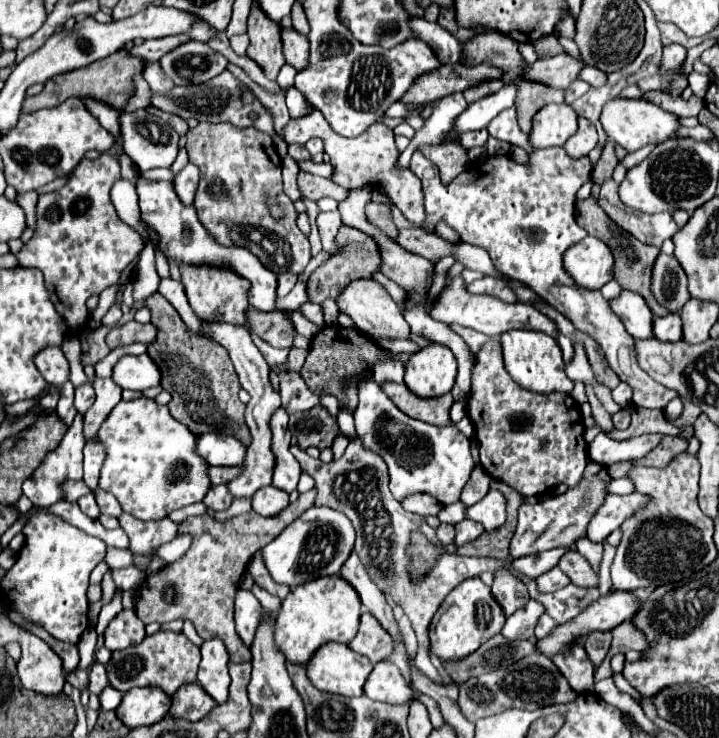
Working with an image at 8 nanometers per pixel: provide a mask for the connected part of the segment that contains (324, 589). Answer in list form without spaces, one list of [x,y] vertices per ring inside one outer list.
[[[338,574],[316,578],[288,592],[276,618],[274,638],[286,660],[306,664],[312,654],[326,642],[350,642],[356,636],[360,620],[360,596]]]

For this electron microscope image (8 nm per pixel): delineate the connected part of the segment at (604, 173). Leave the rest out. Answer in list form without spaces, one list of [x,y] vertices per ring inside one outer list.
[[[606,142],[606,146],[604,146],[604,150],[602,150],[602,156],[600,156],[600,160],[598,160],[598,164],[596,164],[596,168],[594,168],[594,182],[606,182],[610,176],[612,176],[612,172],[614,172],[614,168],[616,168],[616,164],[618,164],[618,158],[614,156],[614,142]]]

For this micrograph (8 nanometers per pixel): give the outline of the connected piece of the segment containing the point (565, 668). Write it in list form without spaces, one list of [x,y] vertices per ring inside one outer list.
[[[582,642],[572,646],[572,650],[564,654],[554,654],[552,662],[576,692],[594,692],[594,666],[592,662],[588,662],[588,654],[584,654]]]

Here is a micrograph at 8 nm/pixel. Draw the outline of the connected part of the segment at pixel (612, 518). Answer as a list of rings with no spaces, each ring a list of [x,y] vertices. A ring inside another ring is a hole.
[[[610,494],[606,496],[604,504],[600,506],[600,510],[596,512],[596,516],[592,518],[590,526],[588,526],[588,538],[592,542],[602,542],[606,540],[606,536],[610,532],[614,532],[616,528],[622,526],[624,518],[628,518],[628,514],[636,514],[636,510],[640,510],[640,506],[646,506],[648,498],[644,498],[644,494],[628,494],[628,496],[616,496]]]

